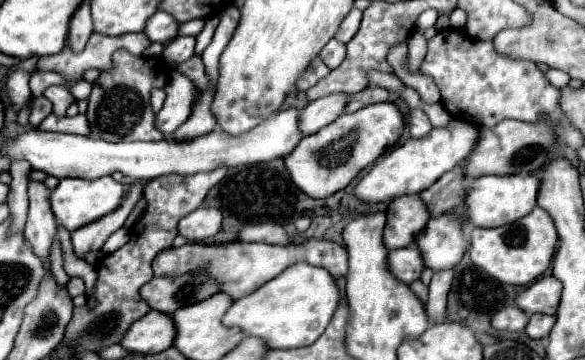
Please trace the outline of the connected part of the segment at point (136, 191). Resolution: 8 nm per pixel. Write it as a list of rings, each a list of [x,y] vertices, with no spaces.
[[[132,183],[128,187],[128,195],[124,197],[124,201],[120,203],[118,209],[72,231],[72,245],[74,245],[74,251],[78,257],[82,257],[88,251],[102,249],[106,239],[124,225],[124,221],[128,219],[128,215],[132,213],[136,203],[144,197],[144,187],[146,187],[146,183]]]

